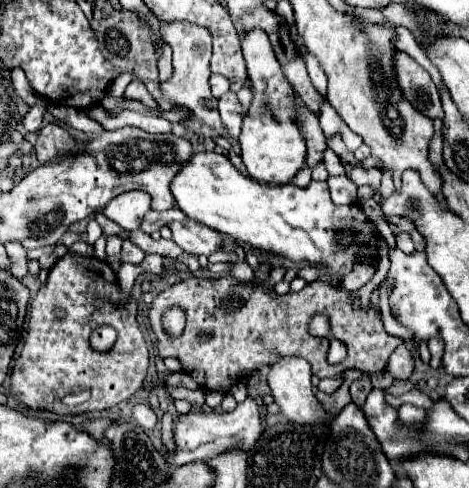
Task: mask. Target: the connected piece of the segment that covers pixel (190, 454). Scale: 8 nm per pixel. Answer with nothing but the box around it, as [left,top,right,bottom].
[165,398,261,466]

